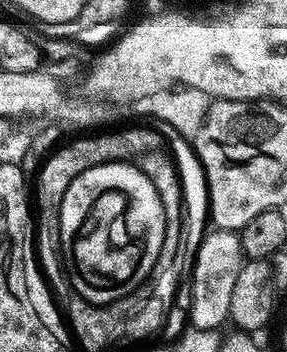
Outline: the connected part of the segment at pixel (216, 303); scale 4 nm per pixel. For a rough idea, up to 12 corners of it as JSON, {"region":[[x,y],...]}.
{"region":[[207,231],[188,277],[189,323],[230,320],[241,235]]}

